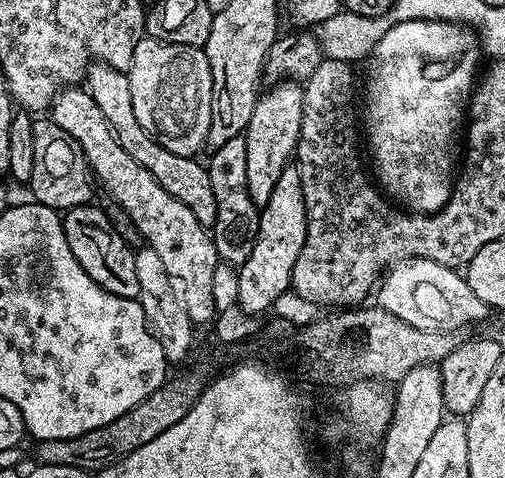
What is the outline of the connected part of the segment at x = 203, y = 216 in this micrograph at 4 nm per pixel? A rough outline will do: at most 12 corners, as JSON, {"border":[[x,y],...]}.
{"border":[[90,63],[83,80],[119,146],[171,198],[212,229],[215,190],[200,159],[148,136],[118,68]]}

